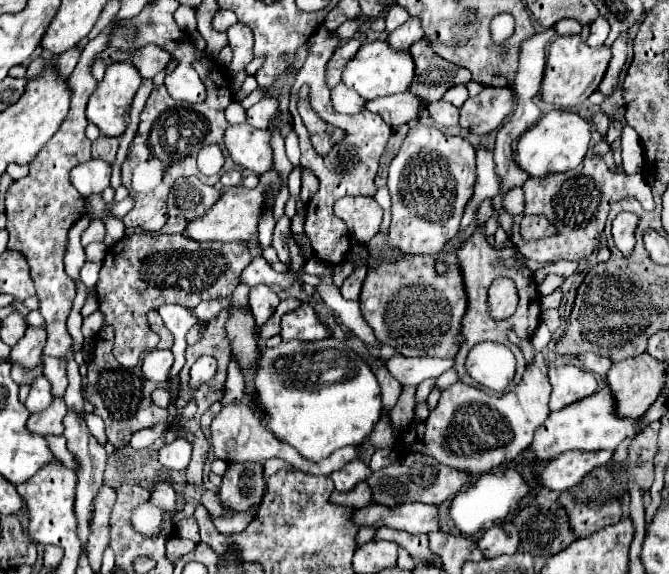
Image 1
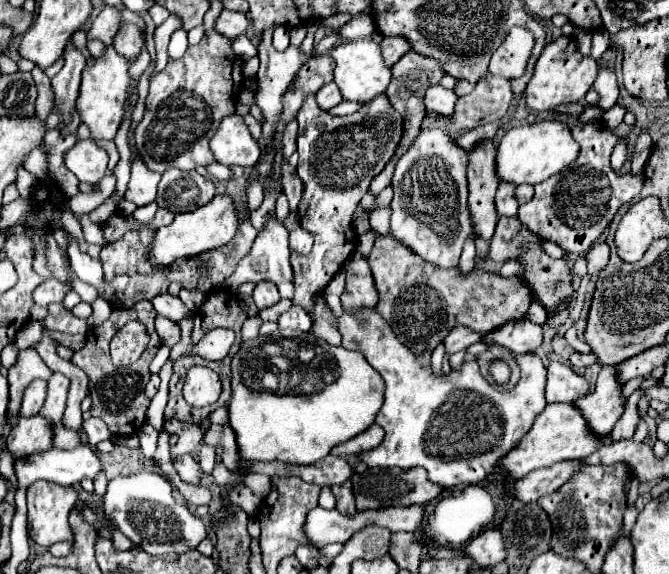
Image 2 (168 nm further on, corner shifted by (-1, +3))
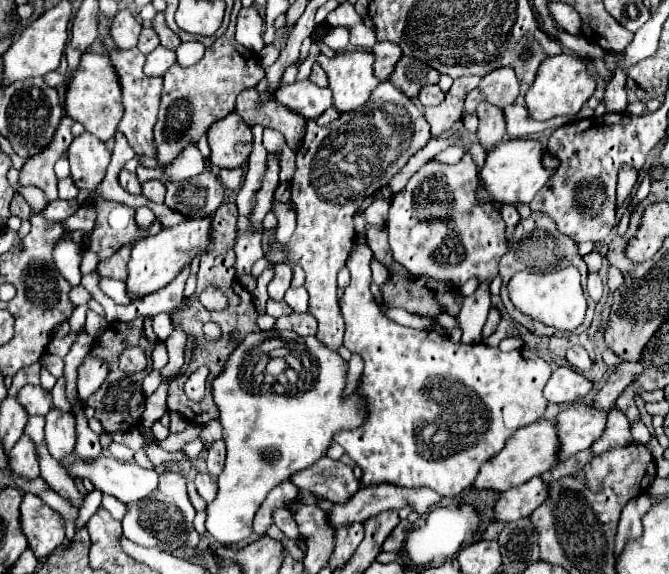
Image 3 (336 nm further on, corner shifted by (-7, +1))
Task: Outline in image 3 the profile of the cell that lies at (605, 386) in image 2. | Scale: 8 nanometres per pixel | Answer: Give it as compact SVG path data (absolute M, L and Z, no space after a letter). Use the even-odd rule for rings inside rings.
M570 405L556 417L556 431L560 441L558 461L566 461L578 451L588 449L604 431L606 413L592 409L592 405Z

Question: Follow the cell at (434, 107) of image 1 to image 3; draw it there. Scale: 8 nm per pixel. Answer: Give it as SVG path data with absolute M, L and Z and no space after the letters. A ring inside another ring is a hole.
M424 85L418 93L418 103L424 105L424 107L430 107L430 105L440 105L444 101L444 93L438 85Z

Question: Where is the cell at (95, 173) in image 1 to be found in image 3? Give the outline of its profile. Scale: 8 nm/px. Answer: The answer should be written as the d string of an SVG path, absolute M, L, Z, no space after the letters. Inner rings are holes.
M84 131L70 143L68 161L76 189L94 191L106 175L110 151L104 141L98 141L98 137Z

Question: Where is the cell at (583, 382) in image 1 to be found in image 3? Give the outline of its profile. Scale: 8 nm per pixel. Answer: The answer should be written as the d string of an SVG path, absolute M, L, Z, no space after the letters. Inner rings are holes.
M558 367L544 387L544 397L550 403L576 403L590 391L592 381L568 367Z

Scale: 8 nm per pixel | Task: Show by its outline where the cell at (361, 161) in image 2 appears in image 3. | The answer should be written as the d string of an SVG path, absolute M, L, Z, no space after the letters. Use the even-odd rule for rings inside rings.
M384 81L378 85L378 89L374 89L368 105L362 111L342 113L334 123L326 127L320 127L316 121L306 123L306 135L302 139L300 149L296 151L296 171L290 187L290 201L298 217L298 227L290 237L290 241L286 243L286 247L278 245L278 241L274 239L270 251L264 257L270 263L290 259L304 269L306 273L304 287L310 293L310 313L318 321L318 333L316 333L318 341L328 345L328 349L332 351L338 351L344 335L344 319L336 297L336 273L340 271L340 267L346 265L346 259L354 243L352 215L370 193L388 185L390 179L408 163L408 159L416 151L420 151L428 141L430 141L430 125L426 123L422 111L410 97L406 97L390 81Z

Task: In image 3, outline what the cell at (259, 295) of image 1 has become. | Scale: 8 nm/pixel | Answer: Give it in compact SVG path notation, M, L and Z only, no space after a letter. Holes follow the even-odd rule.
M274 265L274 277L268 285L268 295L272 299L282 299L286 289L290 287L290 281L292 281L292 267L290 265Z

